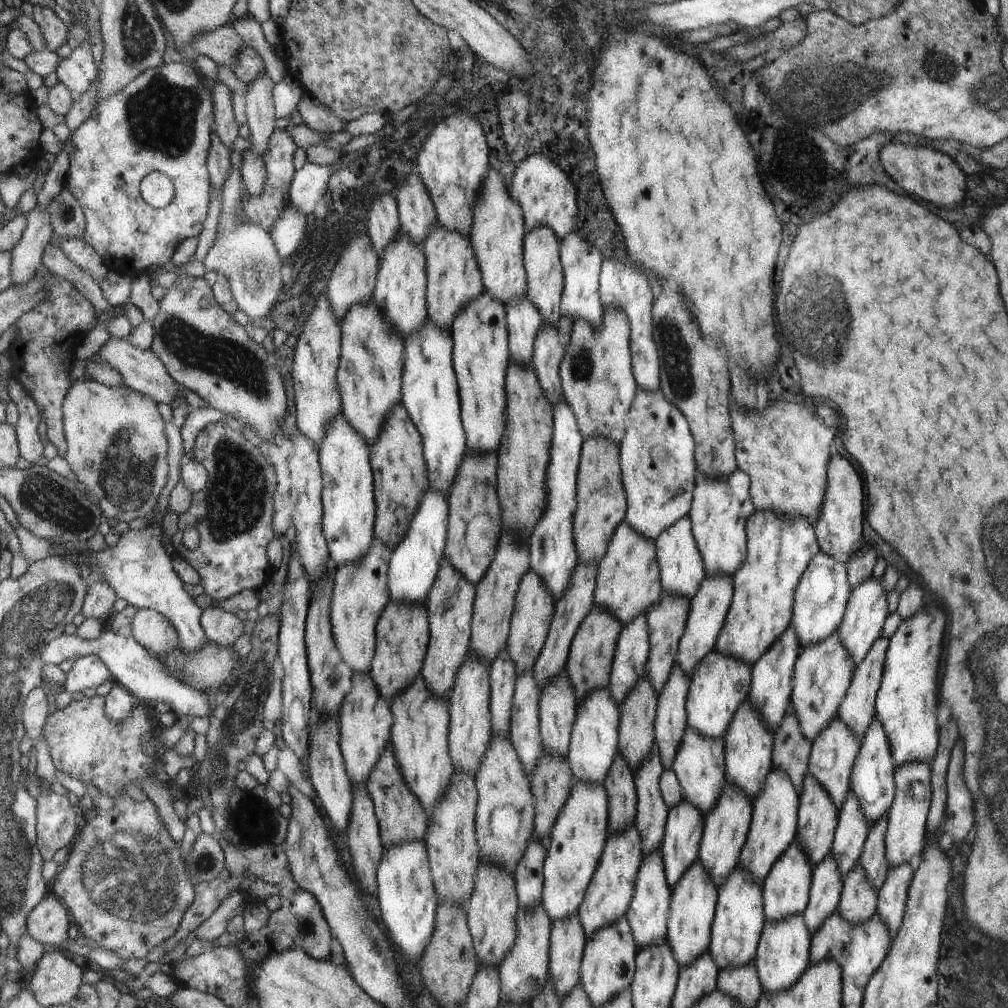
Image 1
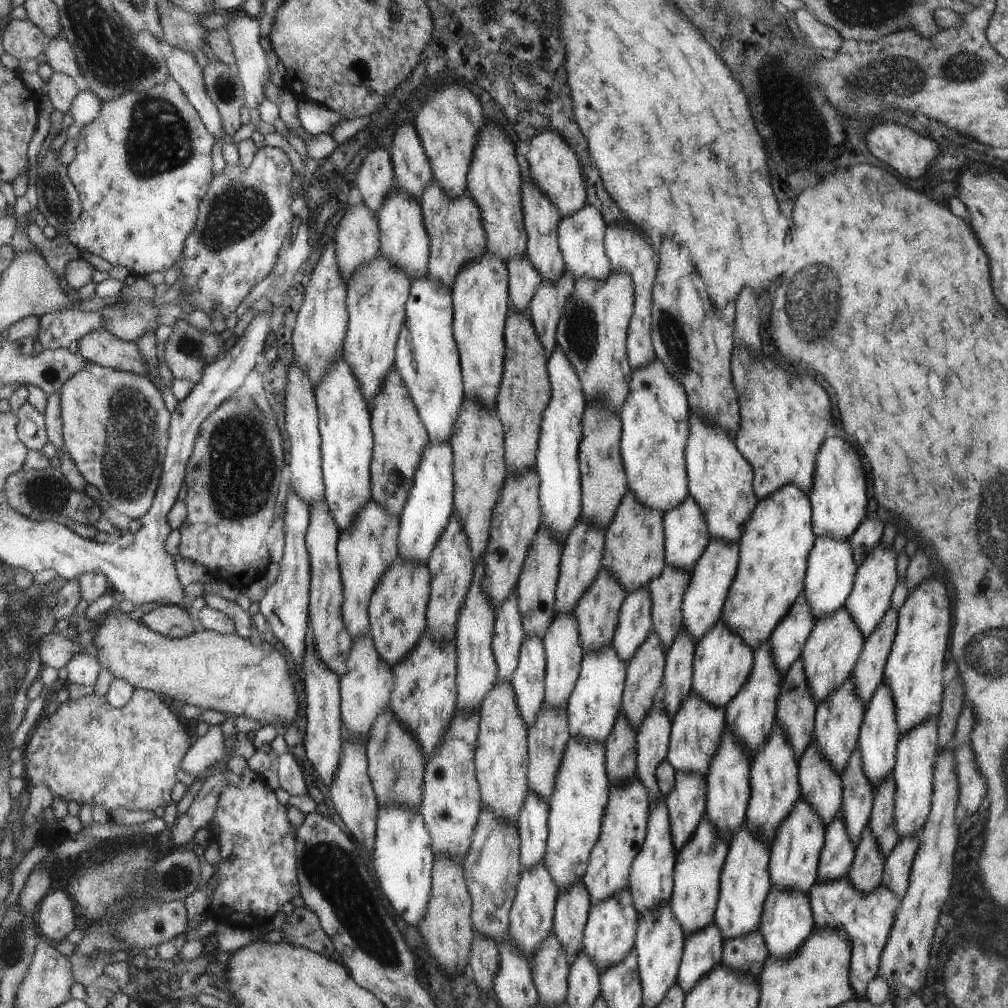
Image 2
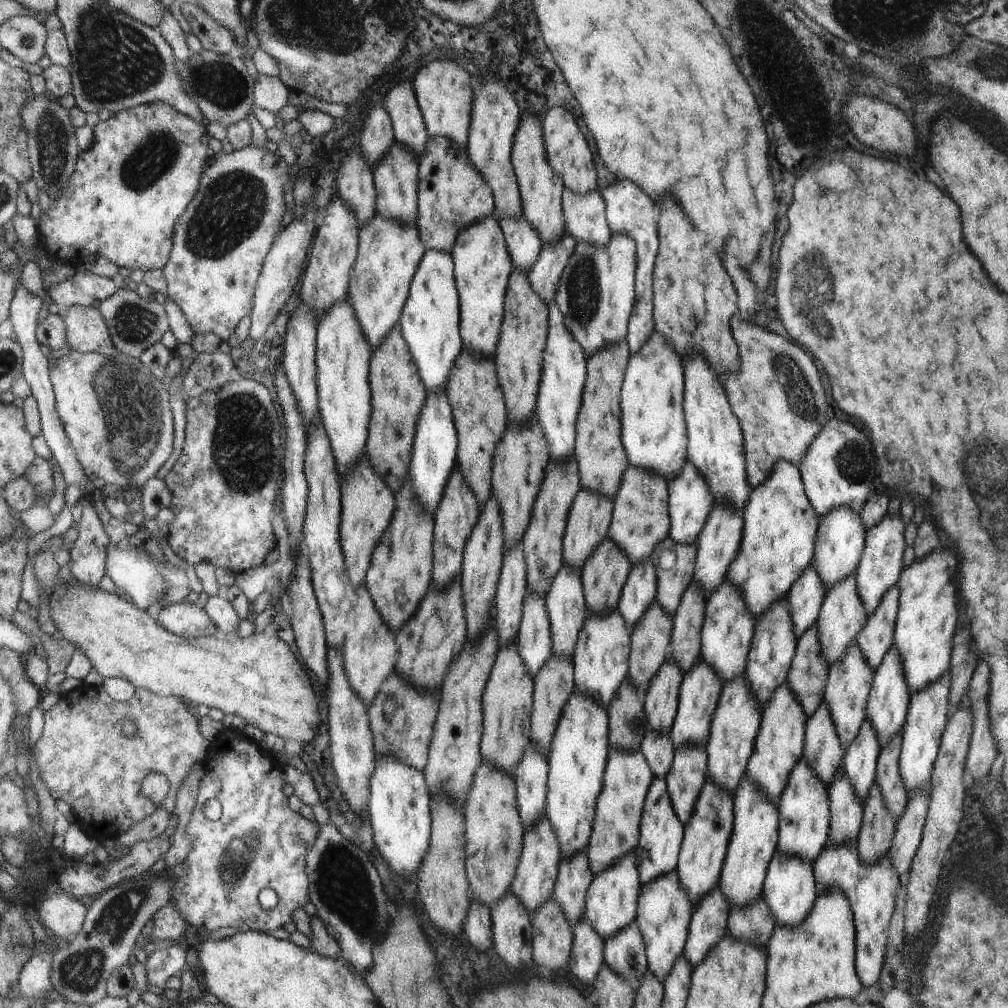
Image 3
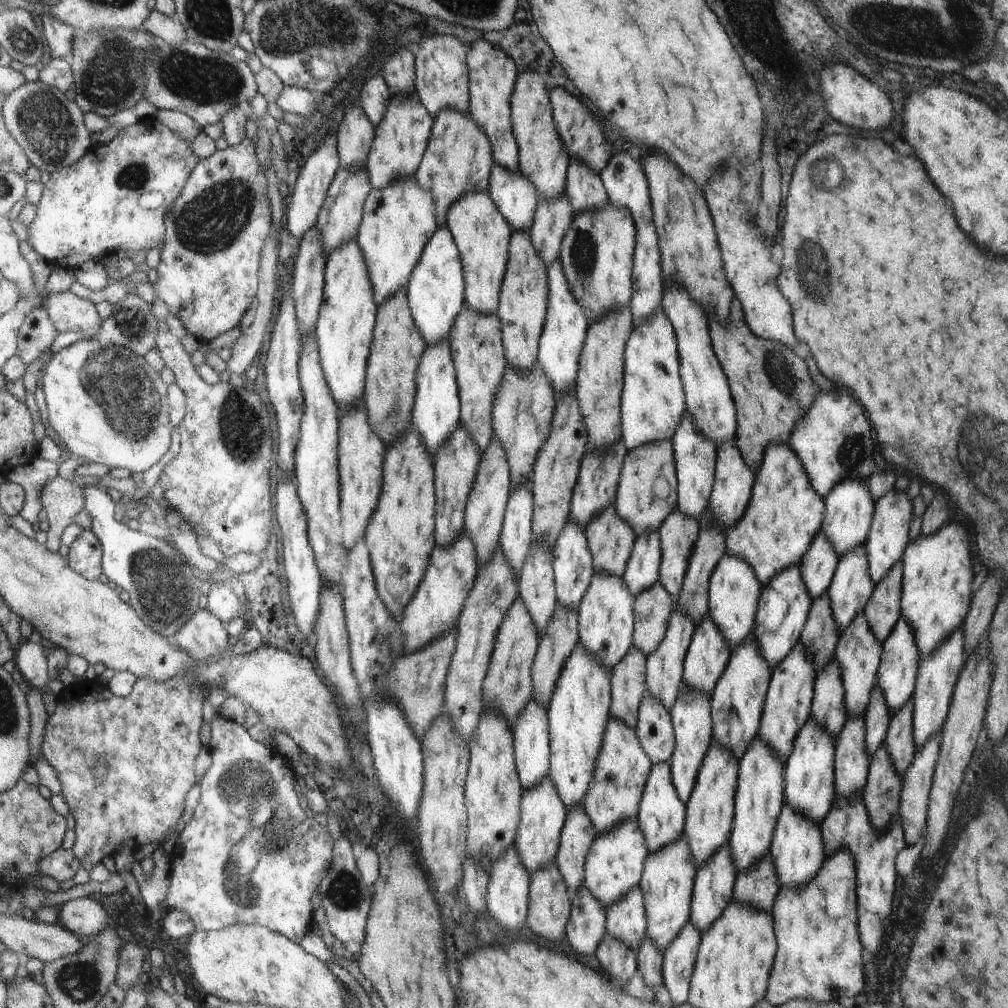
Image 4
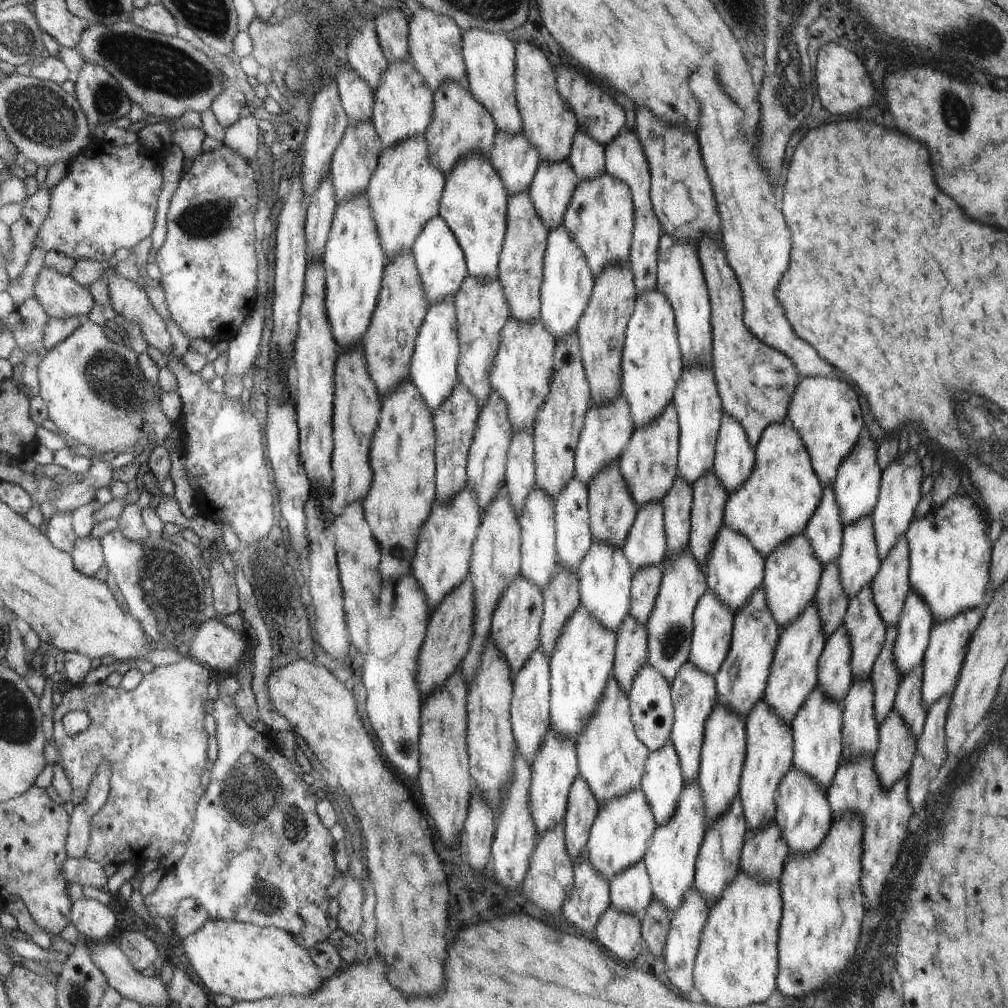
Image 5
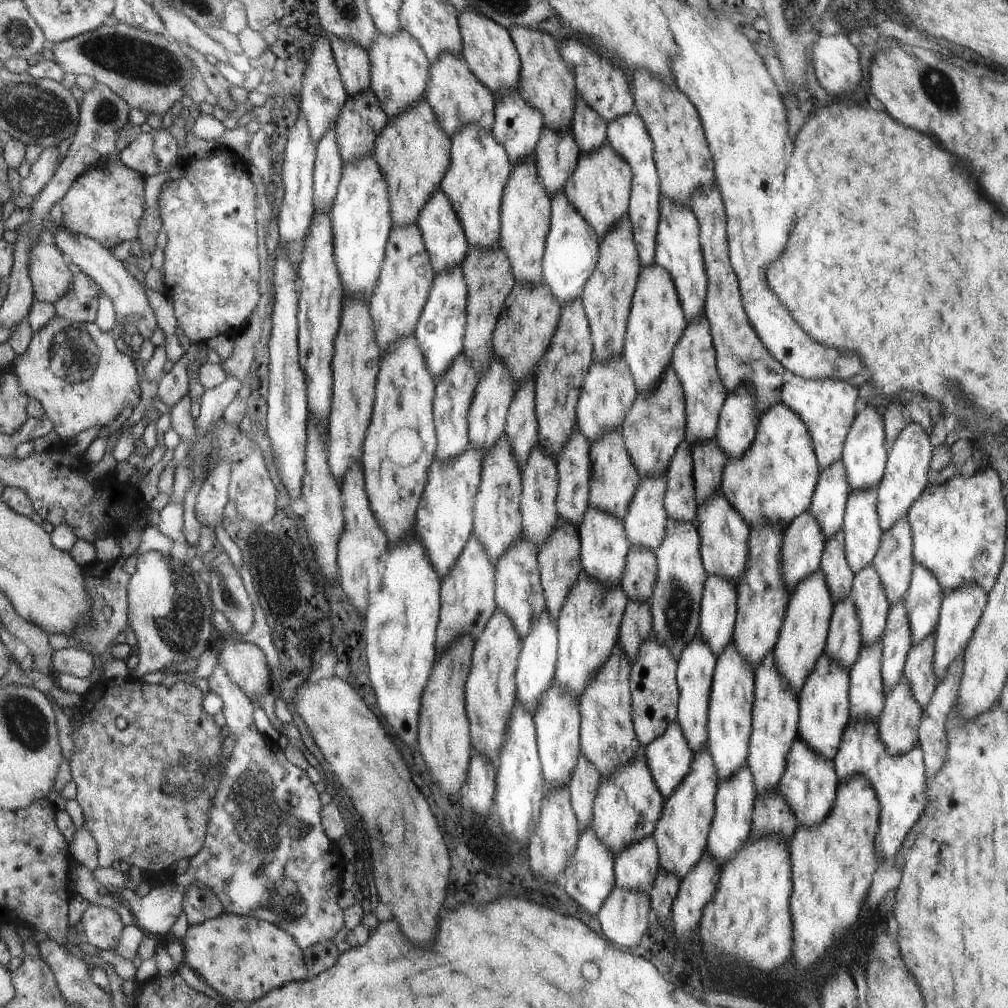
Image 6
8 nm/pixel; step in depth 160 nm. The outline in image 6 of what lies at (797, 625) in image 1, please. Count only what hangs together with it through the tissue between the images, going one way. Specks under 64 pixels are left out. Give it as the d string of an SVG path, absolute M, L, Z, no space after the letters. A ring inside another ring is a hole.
M868 404L866 408L860 410L860 416L856 418L851 426L850 435L847 438L841 458L846 470L846 480L850 485L850 490L870 490L880 484L887 466L886 427L882 416L876 412L874 406Z

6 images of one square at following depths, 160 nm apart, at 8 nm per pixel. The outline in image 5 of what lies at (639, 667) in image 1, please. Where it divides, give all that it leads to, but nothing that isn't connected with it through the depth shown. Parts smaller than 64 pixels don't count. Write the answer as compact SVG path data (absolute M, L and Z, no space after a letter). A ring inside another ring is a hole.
M652 501L637 507L634 524L624 539L622 549L632 572L645 566L662 566L668 556L662 502Z

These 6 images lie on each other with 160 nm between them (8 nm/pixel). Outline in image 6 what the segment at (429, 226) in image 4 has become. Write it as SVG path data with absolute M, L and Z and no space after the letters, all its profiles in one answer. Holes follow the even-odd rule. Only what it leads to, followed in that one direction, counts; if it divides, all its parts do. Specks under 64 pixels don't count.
M426 101L420 106L400 114L389 122L375 144L372 154L383 170L391 198L391 215L394 224L418 223L424 206L442 188L443 179L451 167L451 140L436 124L436 115Z

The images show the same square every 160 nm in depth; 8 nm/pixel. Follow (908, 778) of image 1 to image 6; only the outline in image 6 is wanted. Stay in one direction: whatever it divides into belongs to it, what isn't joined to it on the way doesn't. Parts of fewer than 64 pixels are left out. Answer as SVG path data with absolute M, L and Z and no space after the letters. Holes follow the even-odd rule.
M964 582L958 590L952 590L943 601L942 609L939 613L939 623L934 632L934 657L932 660L932 670L942 682L942 678L948 674L948 670L954 664L956 658L964 653L975 630L982 620L983 612L987 607L987 595L989 592L976 582Z

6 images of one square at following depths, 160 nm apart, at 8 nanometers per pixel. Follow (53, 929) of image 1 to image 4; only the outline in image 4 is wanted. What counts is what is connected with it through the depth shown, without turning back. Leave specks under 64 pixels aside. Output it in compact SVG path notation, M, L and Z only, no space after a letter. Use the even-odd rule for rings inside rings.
M92 896L76 898L62 906L62 925L78 938L99 934L112 922L102 904L92 899Z

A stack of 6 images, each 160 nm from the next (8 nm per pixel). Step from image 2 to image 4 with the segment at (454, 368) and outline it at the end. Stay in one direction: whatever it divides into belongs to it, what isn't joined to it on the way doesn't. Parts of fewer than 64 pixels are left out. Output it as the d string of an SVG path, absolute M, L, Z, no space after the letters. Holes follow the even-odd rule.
M448 227L438 228L427 243L419 264L412 273L406 287L408 308L424 338L424 344L436 344L448 340L448 334L455 328L456 318L463 312L465 305L465 284L462 274L460 252Z

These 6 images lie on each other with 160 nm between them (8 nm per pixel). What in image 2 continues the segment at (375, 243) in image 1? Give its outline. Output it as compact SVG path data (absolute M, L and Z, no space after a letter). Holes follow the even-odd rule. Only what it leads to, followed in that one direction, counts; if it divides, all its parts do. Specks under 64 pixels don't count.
M386 148L368 153L358 168L356 184L363 203L377 214L384 198L391 193L391 188L396 187L391 153Z

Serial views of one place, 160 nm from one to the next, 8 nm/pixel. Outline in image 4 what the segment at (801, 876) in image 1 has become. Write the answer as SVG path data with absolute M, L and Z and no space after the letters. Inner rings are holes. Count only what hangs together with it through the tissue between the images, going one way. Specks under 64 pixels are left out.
M809 718L793 740L792 752L786 760L786 802L801 815L819 825L830 814L834 800L834 740L813 718Z

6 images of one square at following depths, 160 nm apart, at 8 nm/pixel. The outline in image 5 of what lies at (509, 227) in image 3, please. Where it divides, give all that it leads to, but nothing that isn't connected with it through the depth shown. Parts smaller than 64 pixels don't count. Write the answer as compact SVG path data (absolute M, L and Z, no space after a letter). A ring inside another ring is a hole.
M497 132L489 159L509 196L529 190L541 164L538 148L534 148L522 132L514 136Z

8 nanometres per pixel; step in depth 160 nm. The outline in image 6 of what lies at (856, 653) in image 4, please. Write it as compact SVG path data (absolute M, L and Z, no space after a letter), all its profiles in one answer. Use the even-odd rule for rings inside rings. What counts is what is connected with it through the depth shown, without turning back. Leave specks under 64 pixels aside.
M873 565L856 572L849 597L854 602L860 621L862 648L881 642L887 624L889 604Z

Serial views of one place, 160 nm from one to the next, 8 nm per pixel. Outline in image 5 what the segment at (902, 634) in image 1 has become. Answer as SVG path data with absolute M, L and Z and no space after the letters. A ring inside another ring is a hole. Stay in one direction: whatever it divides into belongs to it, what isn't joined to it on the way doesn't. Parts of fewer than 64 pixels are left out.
M956 491L925 516L916 517L904 536L911 546L912 590L929 604L935 623L976 607L984 610L994 596L990 588L992 546L984 514L971 497Z

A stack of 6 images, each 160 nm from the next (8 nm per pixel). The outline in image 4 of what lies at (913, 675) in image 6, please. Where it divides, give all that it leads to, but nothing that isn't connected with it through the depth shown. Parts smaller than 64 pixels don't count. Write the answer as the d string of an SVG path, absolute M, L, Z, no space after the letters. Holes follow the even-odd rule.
M908 700L902 709L891 715L884 746L888 749L897 771L902 776L917 753L917 744L913 737L912 700Z

